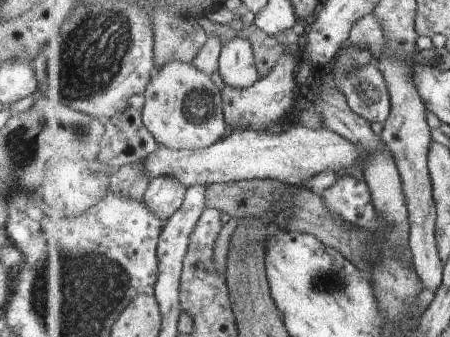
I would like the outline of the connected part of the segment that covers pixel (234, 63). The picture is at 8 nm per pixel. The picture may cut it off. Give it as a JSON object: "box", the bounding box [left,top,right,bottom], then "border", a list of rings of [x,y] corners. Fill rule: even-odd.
{"box":[220,35,260,90],"border":[[[242,35],[222,48],[220,77],[225,85],[248,90],[260,80],[253,47]]]}

